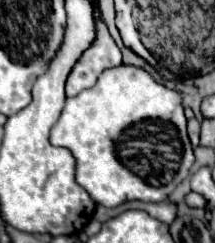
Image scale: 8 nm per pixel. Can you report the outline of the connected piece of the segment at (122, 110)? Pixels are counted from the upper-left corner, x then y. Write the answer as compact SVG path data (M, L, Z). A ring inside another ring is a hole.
M121 65L121 67L115 67L115 69L103 71L95 87L85 89L85 91L81 91L77 97L71 97L71 99L65 101L65 107L63 107L63 111L61 111L61 117L59 117L59 121L57 121L57 123L53 125L53 129L51 129L49 141L51 141L53 147L65 147L65 149L69 149L69 151L73 153L73 157L75 157L75 179L77 179L77 183L89 193L89 197L91 197L95 203L105 205L105 207L117 207L117 205L121 205L121 203L125 203L125 201L133 201L133 199L151 201L151 203L161 203L161 201L165 201L165 199L169 197L169 193L189 175L189 169L191 169L191 165L193 165L193 147L191 147L191 143L189 143L187 127L185 127L185 125L187 125L187 119L185 119L185 115L183 115L181 95L179 95L177 91L171 91L171 89L163 87L161 83L153 81L153 77L151 77L147 71L139 69L139 67Z

